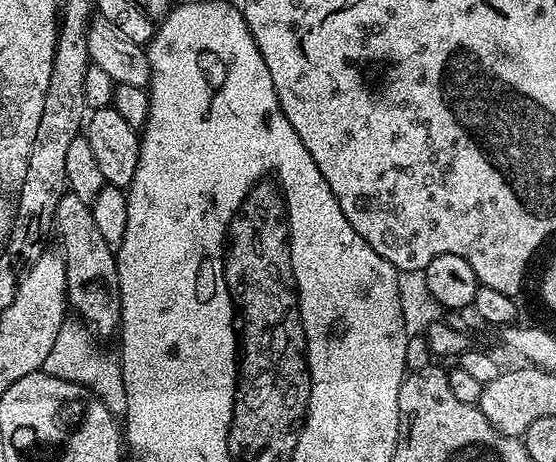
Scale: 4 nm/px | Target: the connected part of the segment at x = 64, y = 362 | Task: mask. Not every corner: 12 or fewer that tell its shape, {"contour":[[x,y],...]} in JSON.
{"contour":[[65,320],[43,372],[91,389],[126,411],[119,360],[92,342],[93,330]]}

